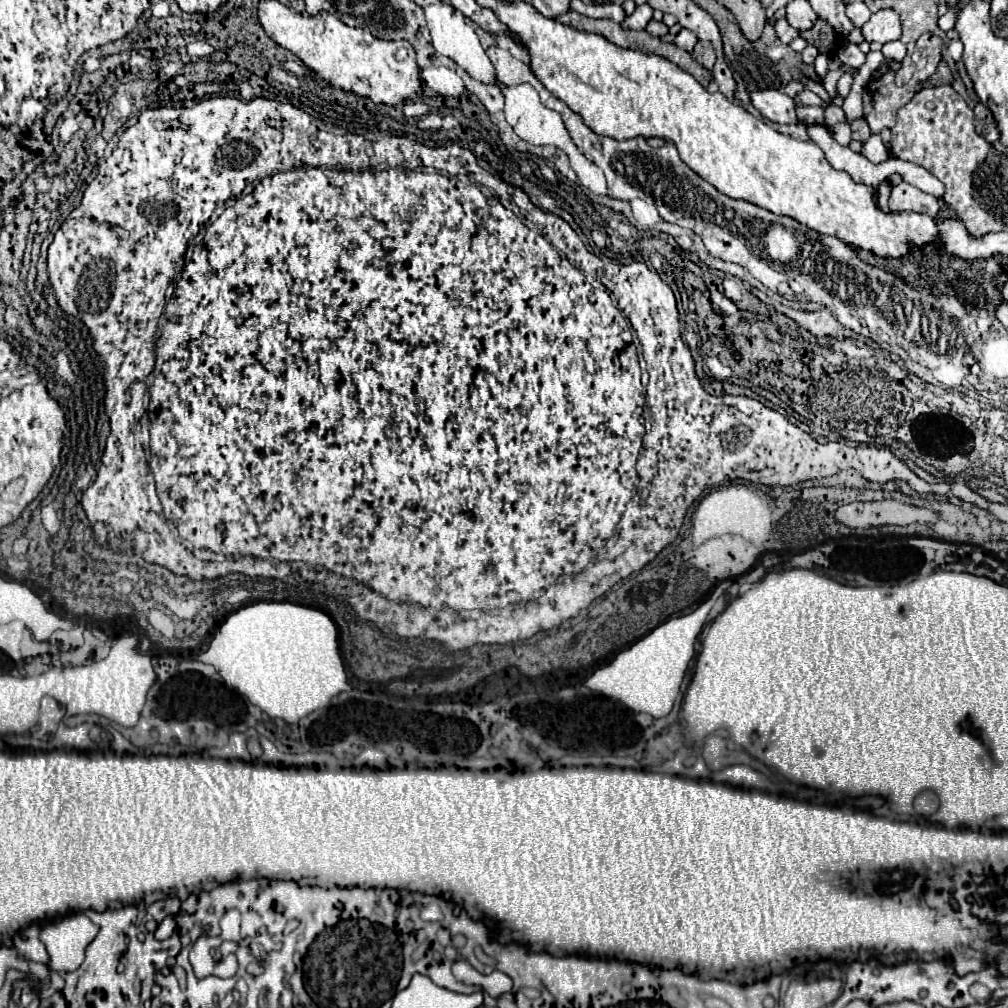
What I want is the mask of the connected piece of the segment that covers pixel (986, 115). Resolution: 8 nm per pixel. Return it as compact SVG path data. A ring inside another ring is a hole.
M983 104L975 106L975 130L977 134L981 134L987 142L995 142L999 140L999 130L997 130L997 122L991 114L991 110Z

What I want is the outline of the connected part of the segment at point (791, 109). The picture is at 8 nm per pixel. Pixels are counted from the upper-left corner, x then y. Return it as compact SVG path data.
M761 90L751 92L753 106L771 122L777 124L797 124L795 102L781 90Z

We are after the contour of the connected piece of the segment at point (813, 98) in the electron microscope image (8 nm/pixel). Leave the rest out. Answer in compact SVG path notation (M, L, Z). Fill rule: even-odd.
M805 90L805 92L801 92L801 94L795 98L795 102L797 102L797 104L807 104L807 106L819 106L823 100L821 100L815 92Z

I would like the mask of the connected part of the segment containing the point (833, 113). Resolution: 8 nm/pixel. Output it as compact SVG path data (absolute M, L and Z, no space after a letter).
M827 106L827 110L825 110L825 124L827 126L835 126L837 122L847 122L843 108L841 106Z

